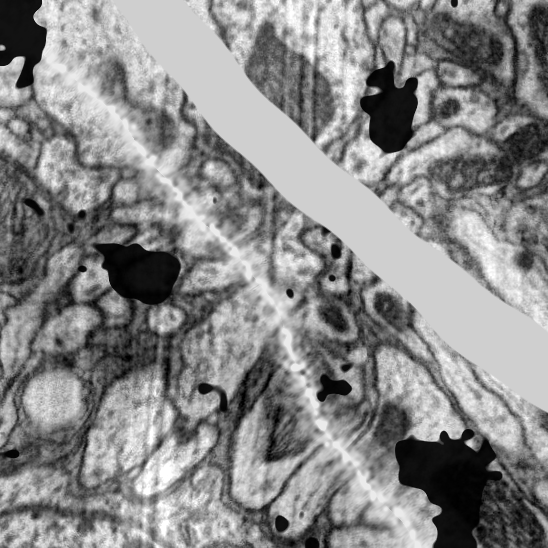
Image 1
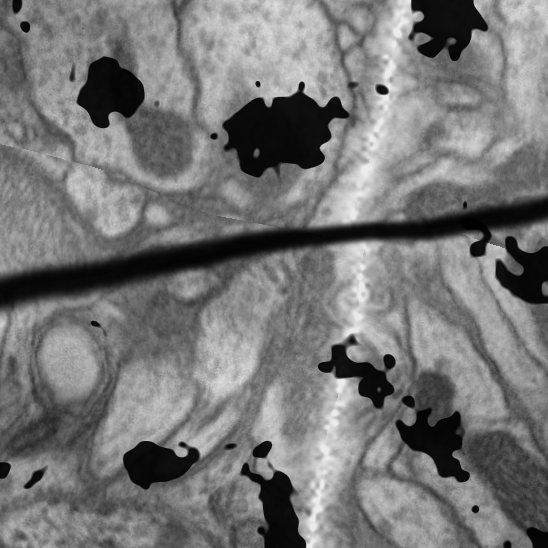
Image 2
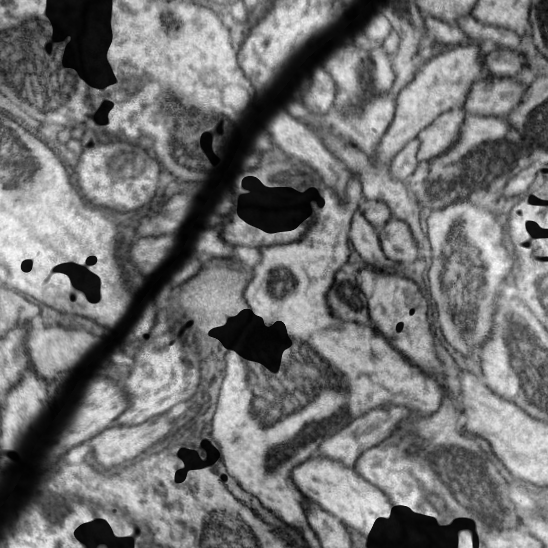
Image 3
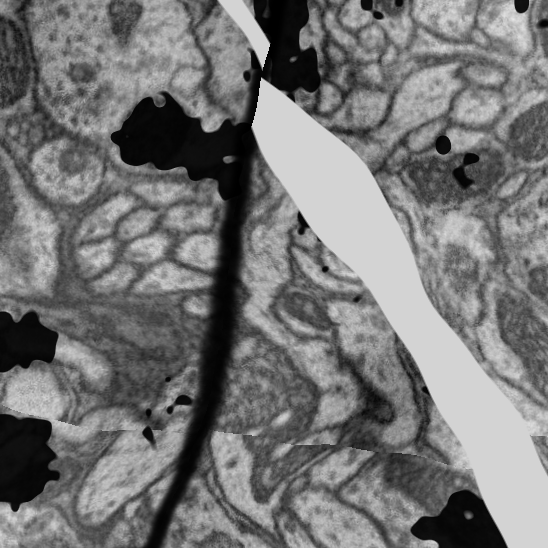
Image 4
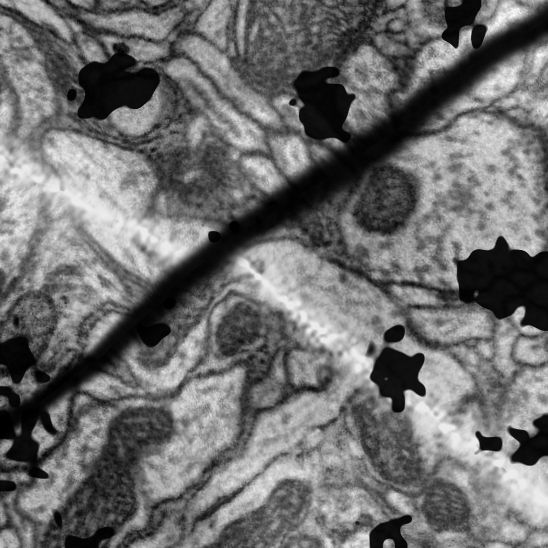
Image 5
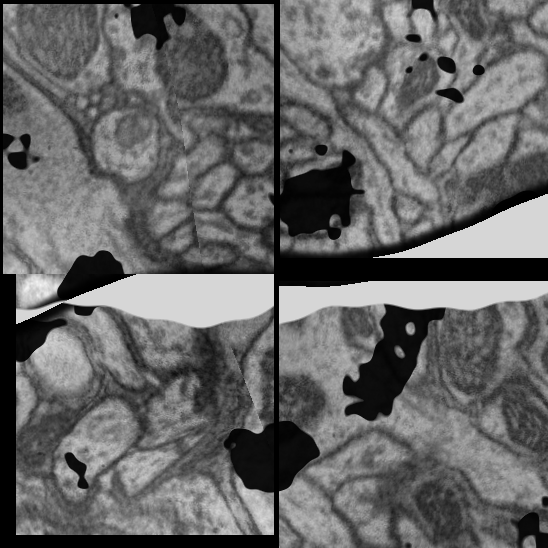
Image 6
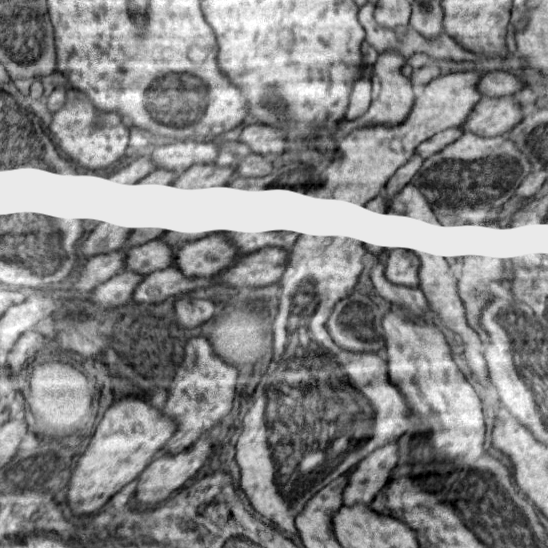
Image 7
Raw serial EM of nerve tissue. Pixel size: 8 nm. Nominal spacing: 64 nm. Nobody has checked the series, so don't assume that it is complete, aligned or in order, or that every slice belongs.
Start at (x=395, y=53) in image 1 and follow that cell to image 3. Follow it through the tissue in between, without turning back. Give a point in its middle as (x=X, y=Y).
(x=365, y=128)

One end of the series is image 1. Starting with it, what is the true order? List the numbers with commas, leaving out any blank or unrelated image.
1, 2, 5, 7, 4, 3, 6

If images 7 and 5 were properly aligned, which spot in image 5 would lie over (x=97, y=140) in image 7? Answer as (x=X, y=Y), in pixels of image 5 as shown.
(x=364, y=106)

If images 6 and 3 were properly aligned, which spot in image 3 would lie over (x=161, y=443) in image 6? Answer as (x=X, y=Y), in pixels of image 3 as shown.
(x=136, y=422)

